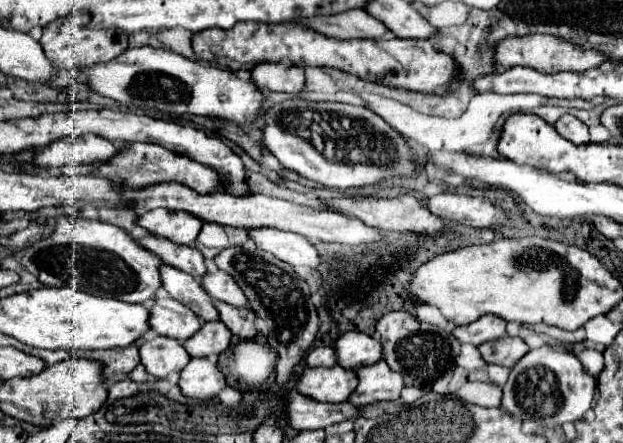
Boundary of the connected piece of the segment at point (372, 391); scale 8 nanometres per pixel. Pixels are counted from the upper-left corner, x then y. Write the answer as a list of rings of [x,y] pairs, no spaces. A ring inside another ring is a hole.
[[[384,360],[362,366],[358,370],[360,386],[352,392],[350,402],[356,406],[366,406],[382,400],[398,400],[404,388],[404,374],[394,372]]]

